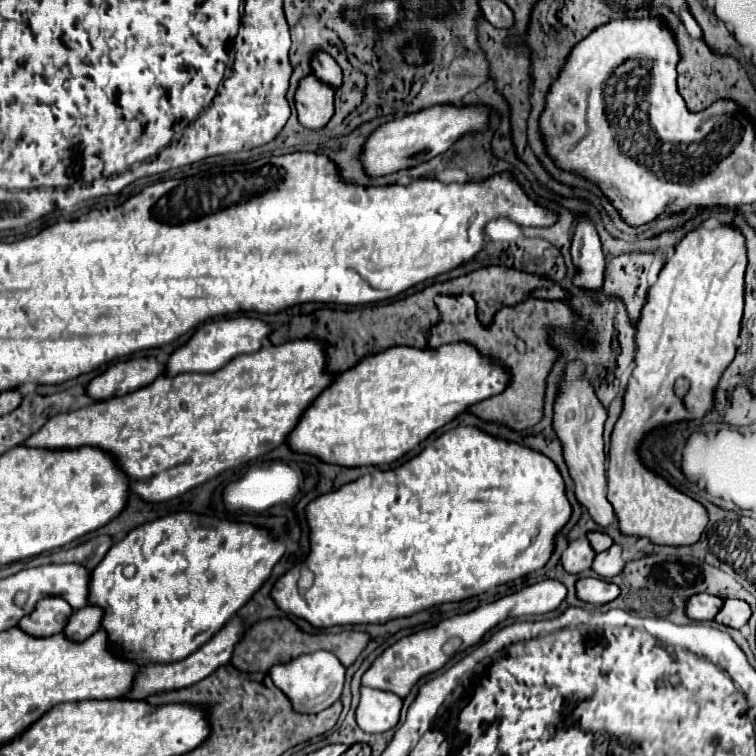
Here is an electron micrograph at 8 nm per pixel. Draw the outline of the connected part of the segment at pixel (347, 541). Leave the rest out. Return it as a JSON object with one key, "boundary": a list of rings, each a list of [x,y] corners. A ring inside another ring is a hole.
{"boundary":[[[458,426],[454,430],[444,432],[436,440],[432,440],[418,456],[410,458],[402,466],[392,468],[392,470],[374,470],[370,474],[360,476],[358,480],[354,480],[350,484],[340,486],[334,492],[314,498],[306,506],[306,520],[310,526],[310,554],[308,554],[306,562],[302,564],[314,574],[314,584],[304,594],[300,594],[298,592],[300,574],[298,574],[298,566],[294,566],[292,570],[288,570],[284,576],[280,576],[276,580],[270,596],[282,612],[302,618],[314,628],[348,626],[348,624],[384,624],[388,620],[412,616],[420,610],[426,610],[426,608],[432,608],[432,606],[438,606],[444,602],[458,602],[458,600],[472,598],[472,596],[492,590],[500,584],[506,584],[520,576],[526,576],[534,570],[540,570],[550,560],[550,554],[554,550],[554,536],[570,520],[570,514],[572,514],[572,506],[564,494],[562,476],[550,458],[546,458],[544,454],[534,452],[530,448],[524,448],[520,444],[488,436],[474,426]]]}

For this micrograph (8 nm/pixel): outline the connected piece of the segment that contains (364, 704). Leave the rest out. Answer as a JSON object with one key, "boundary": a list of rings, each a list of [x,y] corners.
{"boundary":[[[360,688],[360,702],[356,708],[356,722],[364,732],[386,732],[398,724],[402,698],[392,692]]]}

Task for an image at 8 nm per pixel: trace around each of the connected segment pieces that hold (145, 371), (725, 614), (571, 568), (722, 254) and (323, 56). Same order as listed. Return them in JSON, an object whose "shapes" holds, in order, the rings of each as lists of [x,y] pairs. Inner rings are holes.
{"shapes":[[[[130,358],[112,364],[102,374],[92,378],[86,386],[86,392],[94,400],[124,396],[154,382],[162,372],[164,366],[158,364],[154,358]]],[[[724,600],[722,612],[718,612],[714,616],[714,620],[718,624],[730,626],[730,628],[742,628],[748,622],[750,614],[752,614],[752,608],[748,606],[748,602],[742,602],[742,600]]],[[[578,538],[578,540],[574,540],[574,542],[570,542],[566,546],[566,550],[562,552],[560,562],[562,562],[562,566],[564,566],[566,572],[580,574],[580,572],[584,572],[584,570],[590,568],[594,556],[596,556],[596,552],[592,550],[590,542],[586,538]]],[[[700,226],[700,228],[696,228],[694,232],[690,232],[690,234],[686,234],[686,236],[682,238],[682,242],[676,246],[672,258],[668,258],[666,266],[660,270],[656,284],[654,284],[654,286],[650,288],[650,292],[648,292],[648,302],[646,302],[646,306],[642,308],[642,316],[640,316],[640,322],[638,322],[638,326],[636,326],[636,330],[638,330],[638,332],[636,332],[636,346],[638,346],[638,348],[636,348],[636,356],[634,356],[634,370],[632,370],[632,376],[630,376],[628,386],[626,386],[626,390],[624,390],[624,410],[622,410],[620,420],[618,420],[616,426],[614,426],[614,432],[612,432],[612,446],[610,446],[610,456],[608,456],[608,502],[612,504],[612,508],[614,508],[614,512],[616,512],[618,530],[620,530],[622,534],[626,534],[626,536],[648,538],[652,544],[660,544],[660,546],[692,546],[692,544],[698,542],[698,538],[702,536],[702,532],[704,532],[704,528],[706,528],[706,524],[708,524],[708,512],[706,512],[706,508],[704,508],[700,502],[688,498],[686,494],[674,490],[664,478],[660,478],[660,476],[656,476],[654,472],[646,470],[646,468],[642,466],[640,458],[638,458],[636,448],[638,448],[640,440],[644,438],[644,434],[650,432],[652,428],[662,426],[662,424],[672,424],[672,422],[678,422],[678,420],[702,418],[702,416],[710,410],[710,406],[714,404],[712,392],[714,392],[714,388],[716,388],[716,384],[718,384],[718,380],[720,380],[724,368],[732,362],[732,358],[734,358],[734,354],[736,354],[734,342],[736,342],[738,332],[740,332],[740,320],[742,320],[742,308],[744,308],[744,298],[742,298],[742,292],[744,292],[744,270],[746,270],[746,248],[744,248],[744,238],[742,238],[742,234],[740,234],[736,228],[732,228],[732,226],[718,226],[718,228],[714,228],[714,230],[708,230],[708,228]],[[680,376],[684,376],[684,378],[690,380],[690,390],[686,392],[684,398],[678,398],[678,396],[674,394],[674,382],[676,382]]],[[[316,50],[316,52],[312,54],[310,68],[312,68],[312,72],[314,72],[322,82],[326,82],[326,84],[330,84],[330,86],[334,86],[334,88],[338,88],[338,86],[342,84],[342,70],[340,70],[340,66],[338,66],[336,60],[334,60],[330,54],[326,54],[324,50]]]]}

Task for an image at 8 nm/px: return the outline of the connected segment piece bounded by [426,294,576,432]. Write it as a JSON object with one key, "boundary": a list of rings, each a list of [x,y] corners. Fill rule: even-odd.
{"boundary":[[[470,294],[436,296],[440,320],[430,328],[426,336],[428,346],[438,348],[442,344],[466,342],[466,344],[472,344],[482,356],[502,366],[510,374],[510,384],[506,386],[506,390],[500,396],[492,396],[484,402],[470,406],[468,412],[478,416],[484,422],[496,422],[510,430],[520,432],[520,430],[532,428],[542,418],[546,376],[558,356],[558,352],[548,346],[548,328],[556,328],[556,326],[572,328],[576,322],[576,316],[568,308],[568,304],[560,300],[528,298],[512,308],[502,308],[494,316],[492,326],[484,328],[476,318],[476,306],[470,306],[470,302],[474,302]]]}

